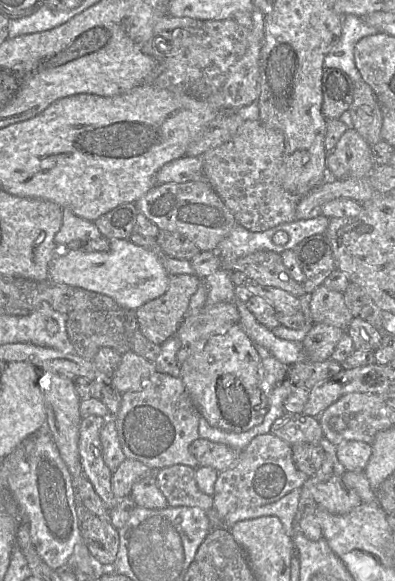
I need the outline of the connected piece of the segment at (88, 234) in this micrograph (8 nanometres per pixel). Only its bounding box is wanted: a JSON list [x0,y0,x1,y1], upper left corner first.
[54,209,103,256]

